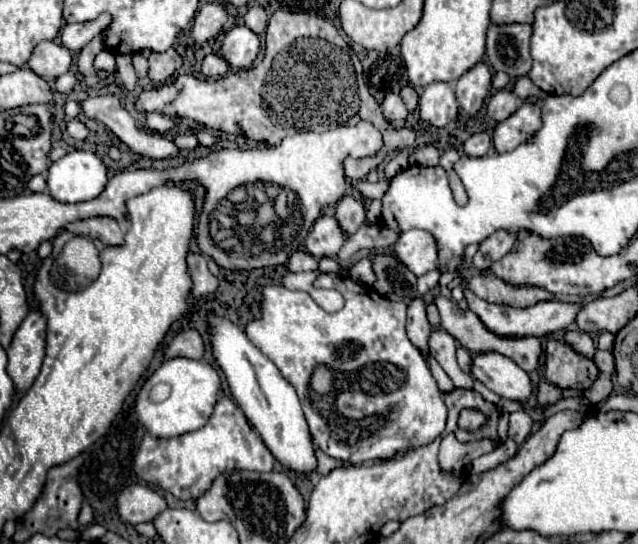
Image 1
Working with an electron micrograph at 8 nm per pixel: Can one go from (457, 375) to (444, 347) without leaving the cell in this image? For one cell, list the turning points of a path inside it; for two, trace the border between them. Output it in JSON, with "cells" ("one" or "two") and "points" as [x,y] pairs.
{"cells":"one","points":[[450,361]]}

